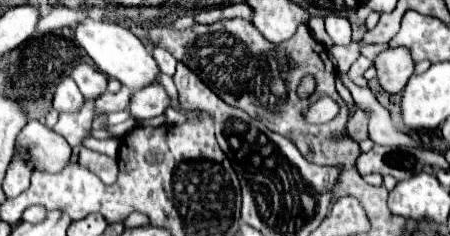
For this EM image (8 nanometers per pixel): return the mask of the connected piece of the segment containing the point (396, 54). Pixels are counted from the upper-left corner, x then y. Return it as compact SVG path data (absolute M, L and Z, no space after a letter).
M404 47L386 49L376 57L374 67L378 69L380 87L389 94L400 93L414 73L414 61L410 57L410 51Z

